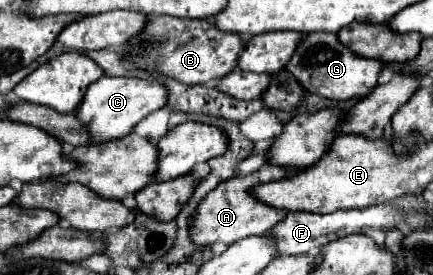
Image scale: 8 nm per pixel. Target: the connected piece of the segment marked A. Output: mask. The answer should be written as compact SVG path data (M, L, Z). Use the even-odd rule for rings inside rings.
M265 164L261 170L257 170L253 174L233 176L233 178L221 182L215 190L211 190L205 196L205 200L201 200L201 204L197 208L197 214L193 216L193 240L197 244L215 244L215 242L233 244L241 238L255 236L255 234L265 234L265 232L273 230L275 224L279 224L281 220L287 218L287 212L277 210L277 208L261 202L249 190L253 186L259 186L259 184L265 184L265 182L289 178L293 174L297 174L297 168L283 168L283 166L275 166L275 164Z

